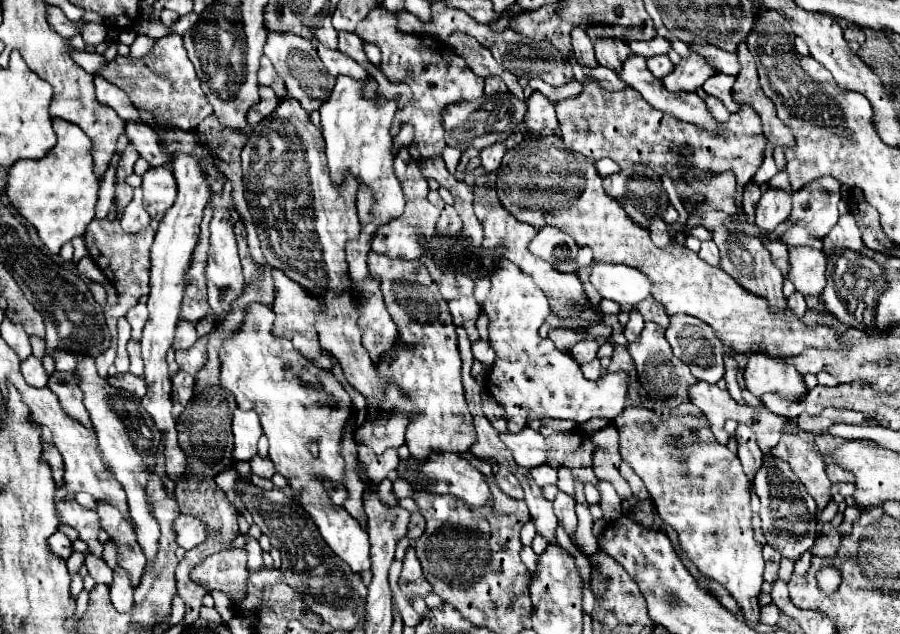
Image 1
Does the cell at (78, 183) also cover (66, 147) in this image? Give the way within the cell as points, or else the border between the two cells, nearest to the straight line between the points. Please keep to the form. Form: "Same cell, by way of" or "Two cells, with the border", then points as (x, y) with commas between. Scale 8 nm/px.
Same cell, by way of (67, 166)

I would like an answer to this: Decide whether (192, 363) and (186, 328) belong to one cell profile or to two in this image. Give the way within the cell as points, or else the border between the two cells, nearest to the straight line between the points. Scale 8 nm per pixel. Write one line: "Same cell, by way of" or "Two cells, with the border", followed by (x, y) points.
Two cells, with the border (174, 351), (189, 349), (189, 347), (192, 347), (197, 342), (197, 339), (199, 339), (200, 336)

